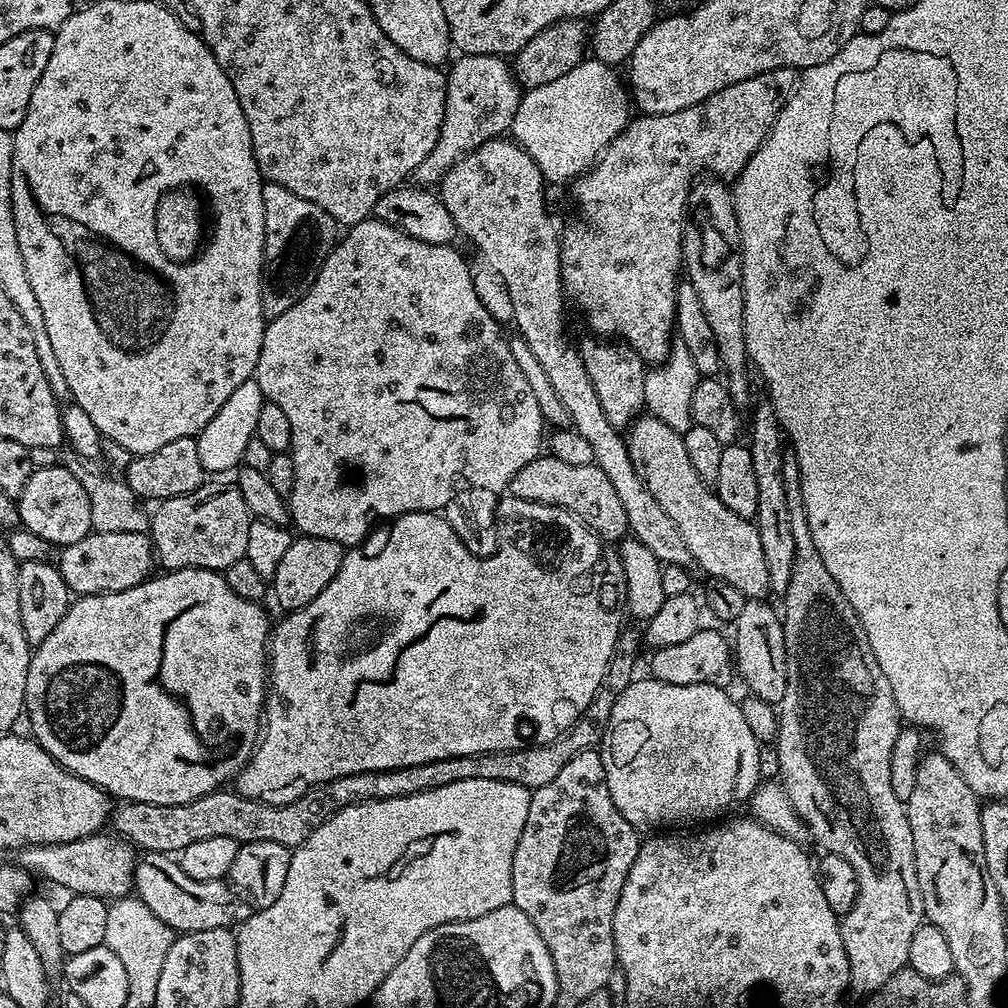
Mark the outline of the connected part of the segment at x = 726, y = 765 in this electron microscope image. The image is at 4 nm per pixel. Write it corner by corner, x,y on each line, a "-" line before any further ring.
633,679
618,702
614,702
599,749
606,770
606,786
622,818
637,830
664,830
667,824
708,820
739,800
747,801
762,780
758,766
760,745
742,719
739,703
732,701
725,689
709,684
674,686
661,680
640,679

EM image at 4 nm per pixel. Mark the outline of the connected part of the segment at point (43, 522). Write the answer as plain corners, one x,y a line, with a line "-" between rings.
62,466
35,469
30,482
26,484
26,490
22,490
18,498
18,507
20,524
53,546
73,544
93,531
90,522
90,498
79,475

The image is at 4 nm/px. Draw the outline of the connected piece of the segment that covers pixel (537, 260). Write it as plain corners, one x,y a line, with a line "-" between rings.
497,138
486,141
479,148
471,149
465,159
457,160
440,181
438,195
446,210
450,210
450,218
454,218
457,233
461,237
465,236
484,255
485,262
500,275
501,282
508,287
512,316
520,327
517,328
518,334
530,346
531,353
538,358
539,365
546,370
558,400
568,411
571,427
575,428
578,434
582,434
582,438
586,438
586,442
590,442
590,447
594,449
596,465
602,470
602,474
606,474
606,478
610,478
610,483
614,485
614,490
617,491
618,498
626,509
629,533
642,542
660,560
661,565
674,564
691,569
694,561
686,541
678,531
678,525
674,523
674,518
670,518
670,514
666,514
666,510
662,510
662,506
658,506
658,498
650,494
643,476
640,475
640,469
630,458
630,450
621,429
614,427
610,418
606,418
602,410
602,402
598,402
598,390
594,390
592,376
586,374
584,360
573,345
572,348
568,345
568,340
564,337
566,297
564,283
560,280
562,236
558,228
556,232
556,224
552,221
551,214
544,209
544,187
546,187
544,175
534,162
534,158
530,158
530,154
526,154
526,150
515,140

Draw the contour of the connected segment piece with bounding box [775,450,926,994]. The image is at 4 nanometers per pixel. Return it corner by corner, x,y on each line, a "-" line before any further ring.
788,450
785,451
784,461
782,462
782,478
784,479
784,485
786,486
786,510
790,515
790,530
793,531
794,537
794,570
790,574
790,586
782,594
782,600
784,600
784,612
782,608
782,623
784,625
784,641
786,642
786,694
780,699
778,705
778,711
780,713
780,734
778,737
778,743
775,745
778,752
778,758
780,759
780,775
778,777
779,783
784,789
784,793
790,798
790,802
796,808
796,813
800,815
800,819
804,821
804,826
807,835
813,836
818,843
821,844
821,849
824,852
833,852
838,854
842,858
846,858
846,862
850,862
850,866
854,866
854,874
858,874
858,898
854,902
854,906
848,911
844,917
840,920
840,933
842,934
842,946
846,950
846,958
848,959
848,978
850,981
851,991
865,992
865,994
871,994
881,988
890,978
903,970
908,963
908,955
910,954
910,938
914,938
914,930
918,930
918,926
925,923
926,917
924,915
924,903
922,902
922,894
918,890
918,874
916,873
916,867
914,866
914,838
912,837
912,831
910,830
910,822
908,821
908,814
906,811
905,801
894,798
894,790
890,786
890,754
892,753
892,747
894,742
898,738
900,729
902,727
902,717
898,706
894,702
894,694
890,690
890,682
886,682
886,674
882,674
882,666
878,666
878,658
874,658
874,650
870,646
870,642
866,638
866,630
862,626
862,622
858,618
858,614
854,610
854,606
850,606
850,602
846,598
846,594
842,594
842,590
838,586
838,582
834,582
833,576
830,574
830,570
826,570
826,562
822,562
822,554
818,554
818,546
814,546
814,534
810,532
809,519
806,516
805,502
802,497
802,482
801,472
798,466
798,458
796,453

